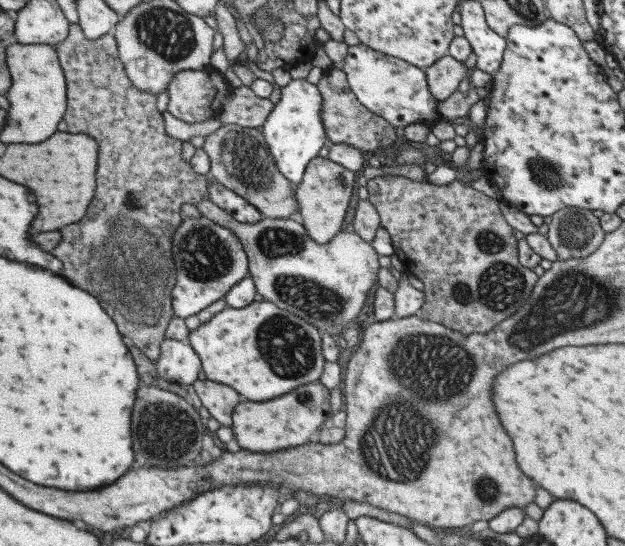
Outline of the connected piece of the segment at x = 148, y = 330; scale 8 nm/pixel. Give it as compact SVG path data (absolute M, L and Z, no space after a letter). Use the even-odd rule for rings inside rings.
M70 23L68 24L66 38L53 46L64 75L64 80L66 81L66 110L62 115L62 119L66 123L66 131L72 134L90 135L97 142L98 154L95 170L95 195L93 195L93 199L89 203L89 211L77 223L77 227L69 225L69 227L61 229L61 243L51 248L49 253L63 263L61 275L65 279L69 279L69 283L73 283L75 287L81 287L81 291L89 291L89 295L101 299L101 307L105 307L105 311L109 311L109 319L116 323L118 331L125 337L124 340L127 344L137 347L149 360L154 361L159 357L160 343L165 338L164 331L170 319L174 316L171 307L171 293L172 287L176 283L176 269L171 253L171 236L173 236L173 231L176 230L176 227L182 222L181 205L187 203L187 205L195 206L202 199L208 199L208 183L212 183L213 179L211 176L195 173L189 163L183 161L181 156L182 141L173 139L164 130L161 112L156 108L156 96L151 92L141 92L135 89L129 79L127 79L121 59L117 55L117 42L111 32L97 39L90 40L84 36L78 23Z

